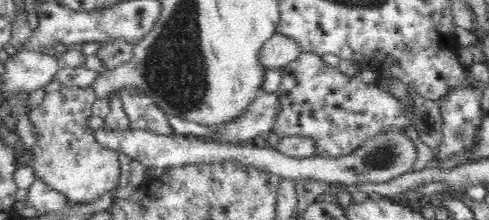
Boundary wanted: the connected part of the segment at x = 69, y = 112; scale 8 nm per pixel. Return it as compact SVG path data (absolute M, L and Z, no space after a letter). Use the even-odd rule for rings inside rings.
M51 80L41 104L35 105L28 114L38 129L37 142L32 146L35 178L44 180L73 202L91 202L103 195L114 196L121 184L119 155L101 147L95 141L92 129L85 123L92 115L95 98L92 86L66 87Z

